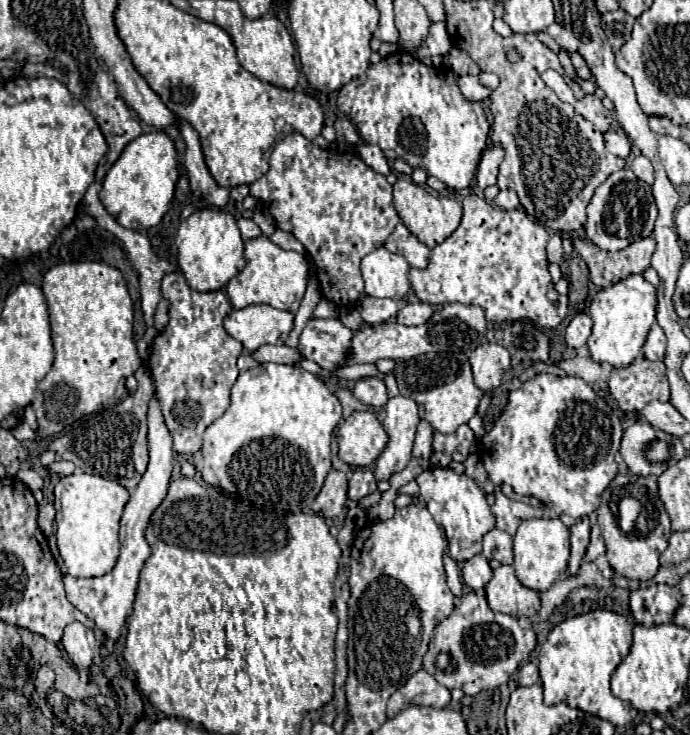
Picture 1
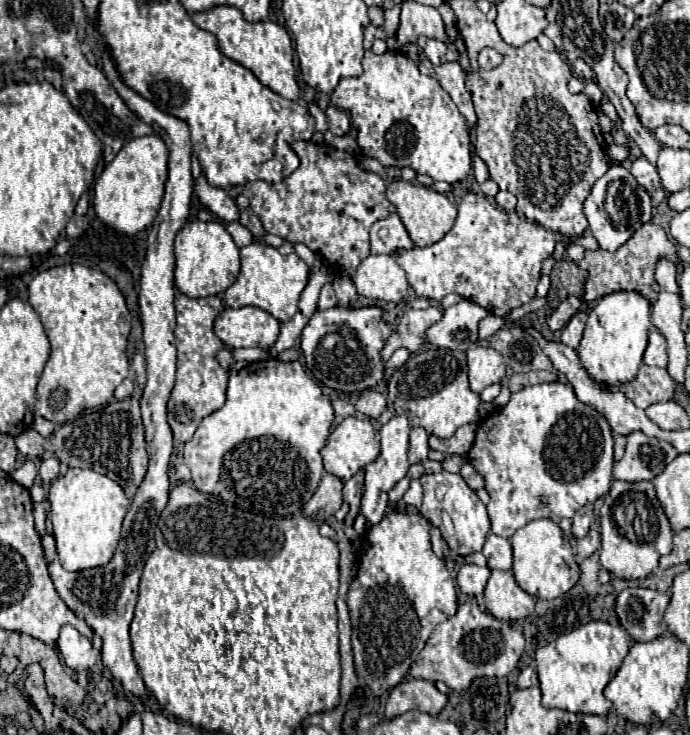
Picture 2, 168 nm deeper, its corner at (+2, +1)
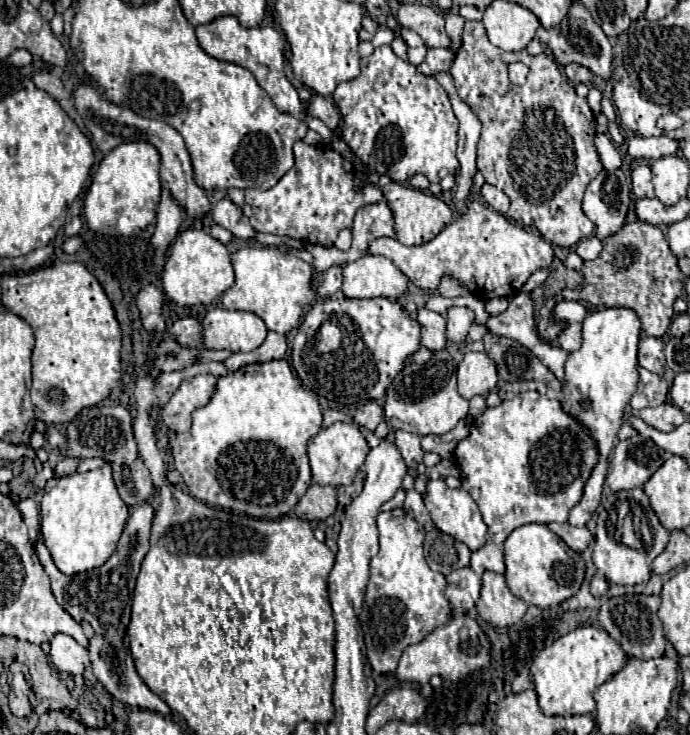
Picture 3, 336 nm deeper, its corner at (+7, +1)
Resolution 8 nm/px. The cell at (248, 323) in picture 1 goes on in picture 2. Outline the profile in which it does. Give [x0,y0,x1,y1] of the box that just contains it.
[214,306,280,348]

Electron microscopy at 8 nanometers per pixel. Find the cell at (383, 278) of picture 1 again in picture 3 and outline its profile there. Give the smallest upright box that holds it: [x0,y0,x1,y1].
[341,256,409,298]

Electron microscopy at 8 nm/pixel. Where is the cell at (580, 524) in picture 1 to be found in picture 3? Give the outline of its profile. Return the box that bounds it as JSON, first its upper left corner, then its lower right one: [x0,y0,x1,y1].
[563,308,641,526]

